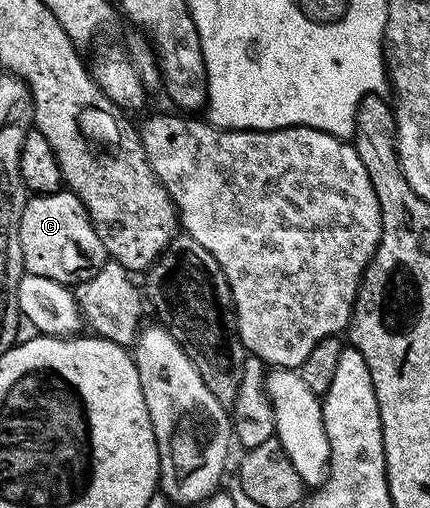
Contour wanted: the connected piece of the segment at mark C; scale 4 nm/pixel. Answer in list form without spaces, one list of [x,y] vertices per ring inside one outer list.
[[[70,191],[28,196],[19,224],[19,238],[24,270],[33,275],[55,280],[63,286],[74,287],[82,281],[93,279],[93,275],[97,275],[97,271],[101,271],[101,267],[109,259],[81,199],[77,199],[77,195]]]

